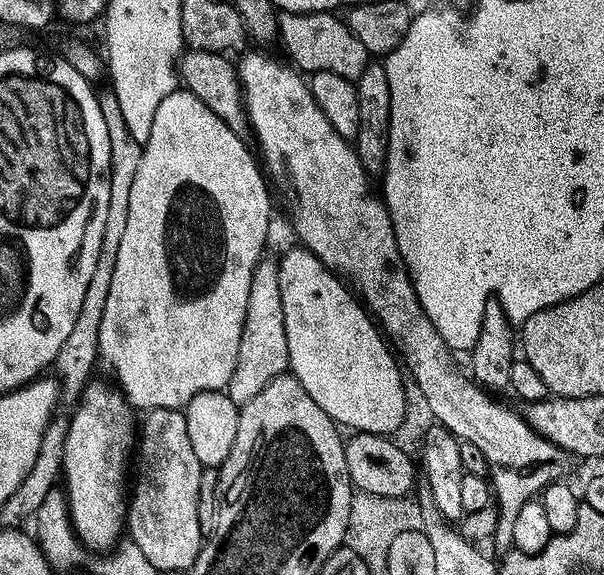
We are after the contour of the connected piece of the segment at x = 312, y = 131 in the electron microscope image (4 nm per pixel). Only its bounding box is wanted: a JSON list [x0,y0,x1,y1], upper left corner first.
[238,53,570,554]

